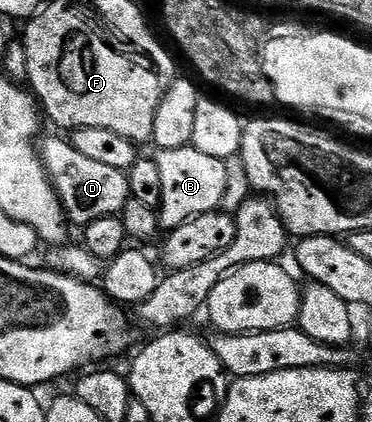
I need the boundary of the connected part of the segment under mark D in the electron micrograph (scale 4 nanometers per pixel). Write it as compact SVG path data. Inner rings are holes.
M50 136L40 144L42 165L50 176L50 183L58 192L58 201L66 211L67 221L71 225L85 226L96 222L96 218L117 216L131 200L129 175L116 166L107 166L80 154L70 144L69 139Z

